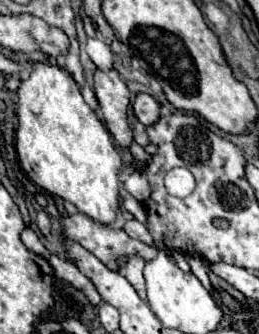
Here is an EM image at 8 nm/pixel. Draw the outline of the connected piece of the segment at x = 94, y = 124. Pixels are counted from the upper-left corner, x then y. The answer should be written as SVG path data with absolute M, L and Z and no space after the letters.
M45 60L31 62L29 78L21 80L17 88L17 118L19 118L17 156L27 176L47 192L73 202L79 208L79 212L87 214L95 222L105 226L113 224L119 212L117 172L121 168L121 156L113 146L109 130L103 126L97 114L85 104L73 76L57 64L47 64Z

